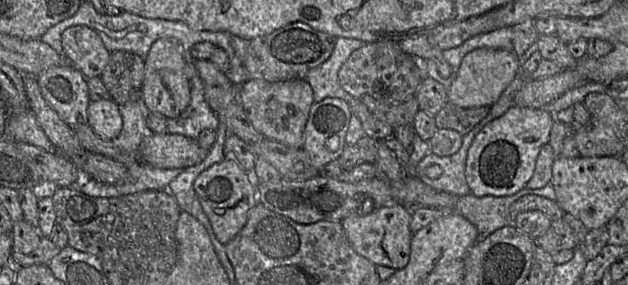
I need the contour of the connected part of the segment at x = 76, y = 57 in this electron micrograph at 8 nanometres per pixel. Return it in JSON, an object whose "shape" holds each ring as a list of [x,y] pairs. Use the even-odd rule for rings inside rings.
{"shape":[[[86,26],[67,28],[61,37],[63,56],[87,78],[100,77],[110,59],[101,37]]]}

